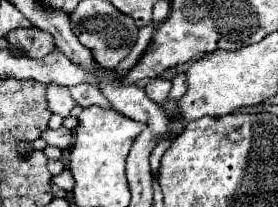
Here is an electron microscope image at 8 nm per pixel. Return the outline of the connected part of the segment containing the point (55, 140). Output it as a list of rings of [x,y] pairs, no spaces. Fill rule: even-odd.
[[[59,127],[57,131],[53,131],[53,129],[45,129],[45,131],[41,133],[41,139],[45,139],[49,145],[57,145],[57,147],[61,147],[61,149],[65,151],[65,149],[71,145],[73,135],[71,135],[69,129]]]

